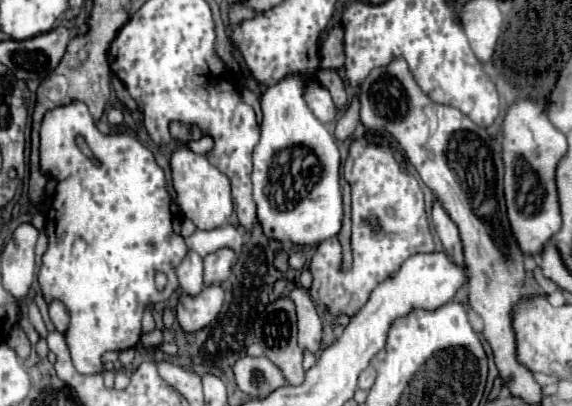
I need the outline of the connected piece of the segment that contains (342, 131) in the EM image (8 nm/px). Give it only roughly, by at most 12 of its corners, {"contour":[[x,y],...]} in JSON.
{"contour":[[352,105],[342,113],[336,123],[336,139],[348,141],[358,125],[358,107]]}

